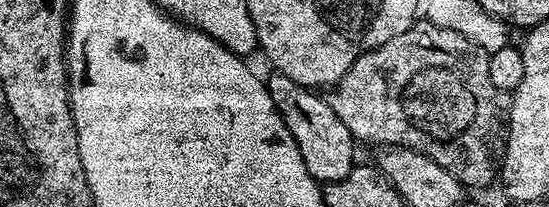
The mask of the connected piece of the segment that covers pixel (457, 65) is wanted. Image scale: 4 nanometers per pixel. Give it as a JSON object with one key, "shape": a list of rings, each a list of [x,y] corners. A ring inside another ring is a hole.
{"shape":[[[417,21],[405,33],[397,33],[385,45],[364,51],[349,65],[329,95],[333,113],[360,143],[379,143],[380,148],[408,147],[428,155],[437,165],[461,181],[464,188],[487,187],[496,182],[507,153],[507,129],[511,121],[512,96],[497,89],[489,77],[487,52],[453,29],[441,29]]]}

